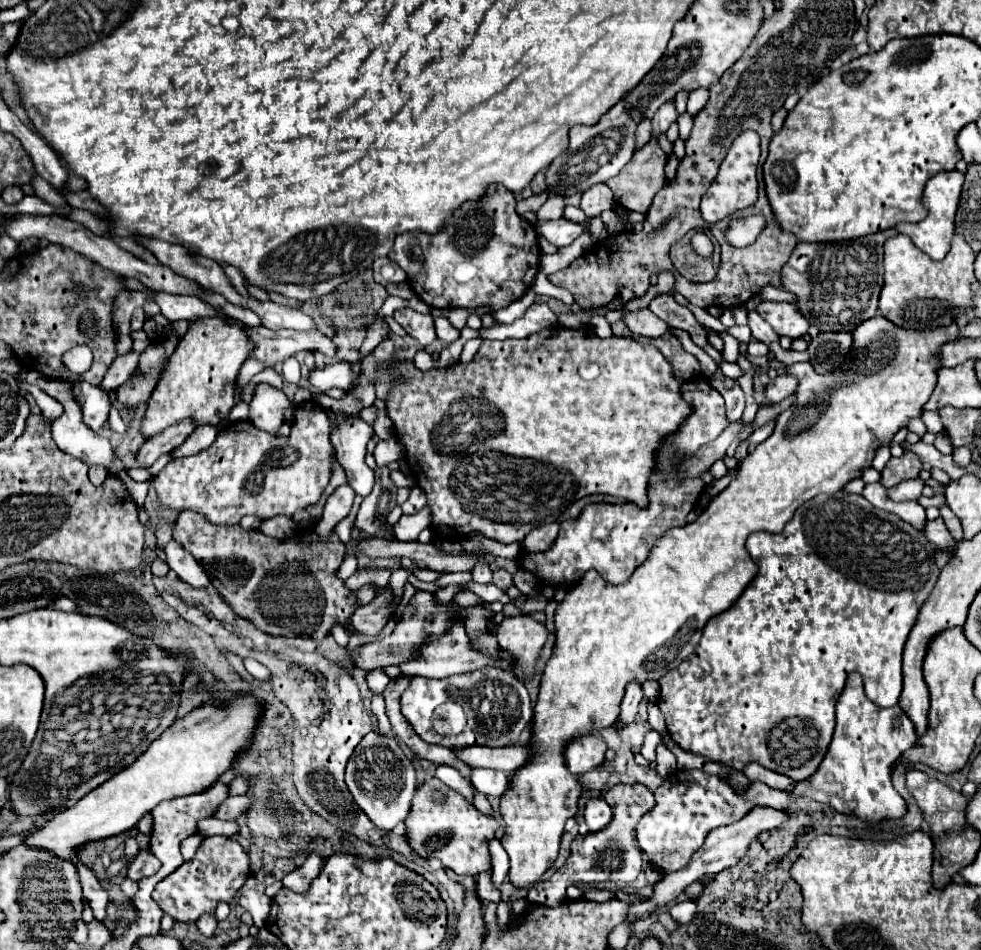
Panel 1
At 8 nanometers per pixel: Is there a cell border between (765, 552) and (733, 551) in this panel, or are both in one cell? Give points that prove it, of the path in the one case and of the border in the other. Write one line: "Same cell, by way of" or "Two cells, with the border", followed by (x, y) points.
Two cells, with the border (744, 591), (758, 572), (757, 564), (751, 559), (745, 548), (747, 538), (752, 533), (760, 531), (781, 533), (786, 523), (790, 521)

